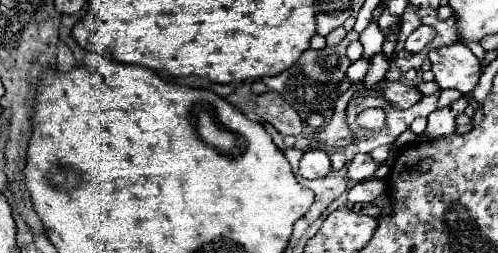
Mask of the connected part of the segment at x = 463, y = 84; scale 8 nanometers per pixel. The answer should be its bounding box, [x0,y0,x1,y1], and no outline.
[429,43,481,93]

